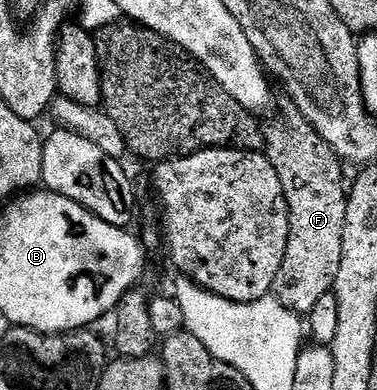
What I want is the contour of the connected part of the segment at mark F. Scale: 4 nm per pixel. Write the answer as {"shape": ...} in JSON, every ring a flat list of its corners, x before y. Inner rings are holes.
{"shape":[[285,115,270,127,266,126,264,133,263,154,269,158,271,165,275,165,275,173,279,173,279,185,283,185,283,197,289,210,287,253,283,253,283,265,279,269,279,277,275,277,272,294,288,311,305,317,324,294,332,292,335,277,339,277,339,261,343,261,343,229,347,217,347,187,341,184,343,163,302,115]]}

